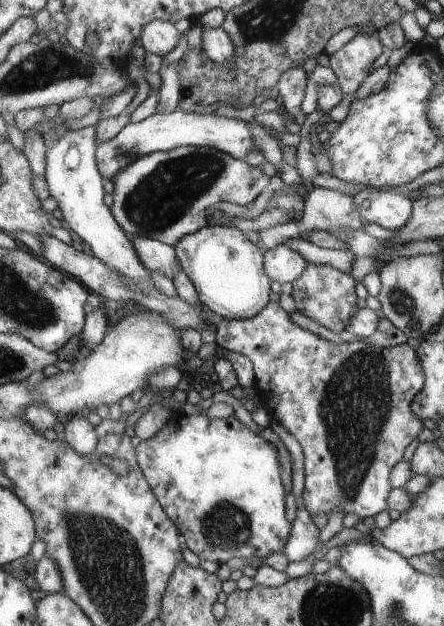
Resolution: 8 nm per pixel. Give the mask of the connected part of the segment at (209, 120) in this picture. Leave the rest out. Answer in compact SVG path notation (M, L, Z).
M176 109L173 113L155 113L141 122L128 123L113 139L99 143L96 147L96 161L102 177L111 180L143 155L171 151L181 146L209 147L243 161L251 151L259 150L253 141L250 127L247 121L221 117L213 113L187 113L182 109Z

